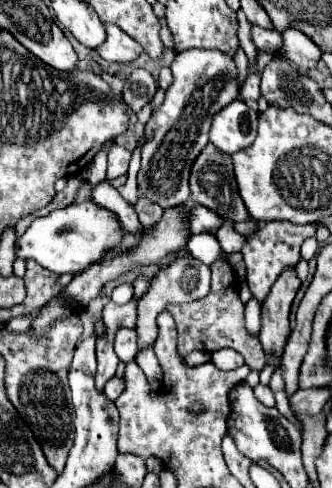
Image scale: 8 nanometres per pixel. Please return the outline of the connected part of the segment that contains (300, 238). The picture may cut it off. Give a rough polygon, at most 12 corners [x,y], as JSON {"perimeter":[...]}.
{"perimeter":[[262,221],[242,247],[246,281],[264,301],[316,225]]}

